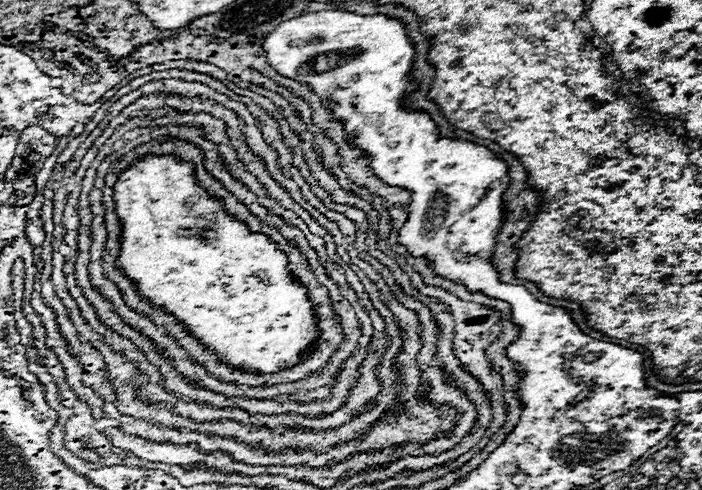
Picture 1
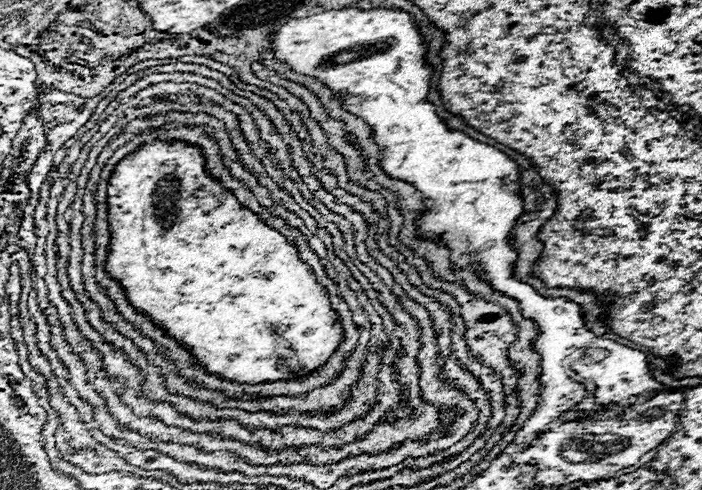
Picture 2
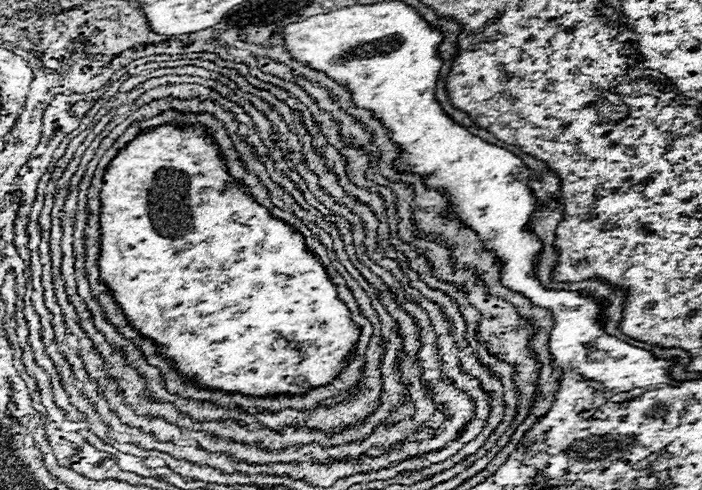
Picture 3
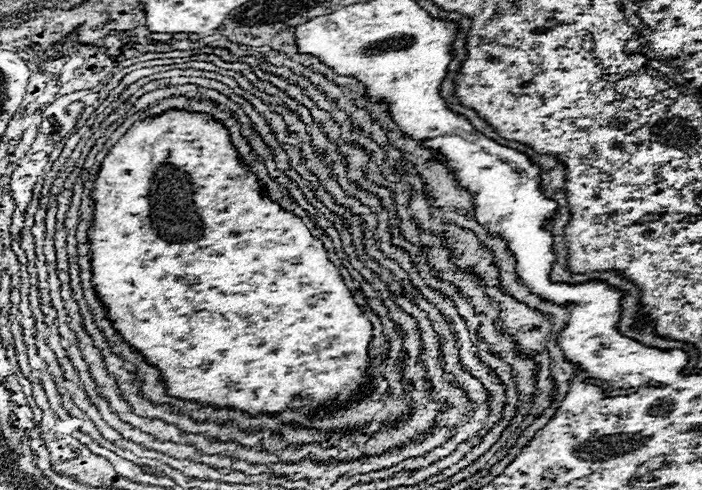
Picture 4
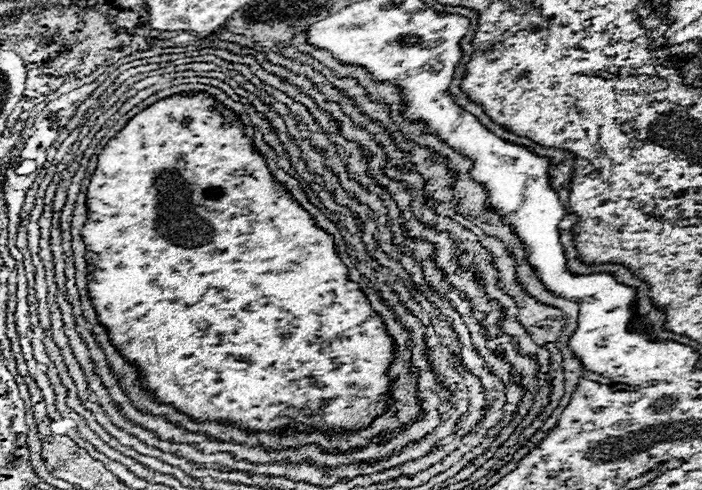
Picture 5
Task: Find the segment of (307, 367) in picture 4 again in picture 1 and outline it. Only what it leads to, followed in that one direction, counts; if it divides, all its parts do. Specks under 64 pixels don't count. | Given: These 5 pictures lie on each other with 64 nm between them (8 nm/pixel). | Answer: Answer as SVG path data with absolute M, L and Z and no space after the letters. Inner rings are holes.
M148 156L142 158L138 164L126 168L116 186L114 186L114 198L116 198L116 214L118 218L124 222L124 230L122 230L122 248L120 248L120 258L118 258L118 266L138 284L138 290L142 292L144 298L152 300L158 306L164 306L168 312L176 314L180 322L184 322L190 332L194 336L198 336L206 346L214 348L218 352L218 356L222 360L228 360L230 364L242 366L248 372L276 372L280 368L292 366L298 360L300 350L304 350L312 340L316 340L316 328L314 328L314 312L310 308L310 302L306 300L306 290L292 282L288 268L286 268L286 256L282 252L276 250L276 246L262 234L252 234L242 222L230 218L220 202L216 198L210 198L194 180L194 166L190 162L176 162L172 156L164 156L164 158L156 158L156 156Z

